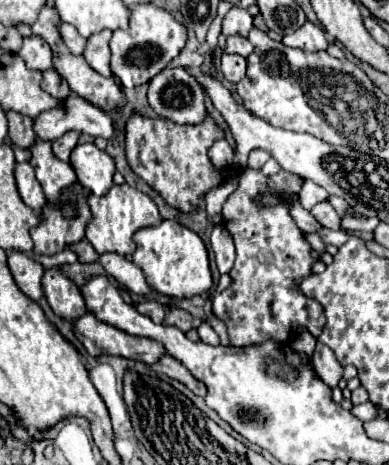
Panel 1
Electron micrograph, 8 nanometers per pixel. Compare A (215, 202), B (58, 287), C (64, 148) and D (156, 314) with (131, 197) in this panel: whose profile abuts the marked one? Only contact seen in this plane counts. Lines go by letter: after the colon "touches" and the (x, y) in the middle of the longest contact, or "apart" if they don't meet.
A: apart
B: apart
C: apart
D: apart

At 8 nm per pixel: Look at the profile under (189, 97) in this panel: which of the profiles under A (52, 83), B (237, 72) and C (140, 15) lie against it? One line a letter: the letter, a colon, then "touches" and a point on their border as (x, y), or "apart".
A: apart
B: apart
C: touches (157, 73)

